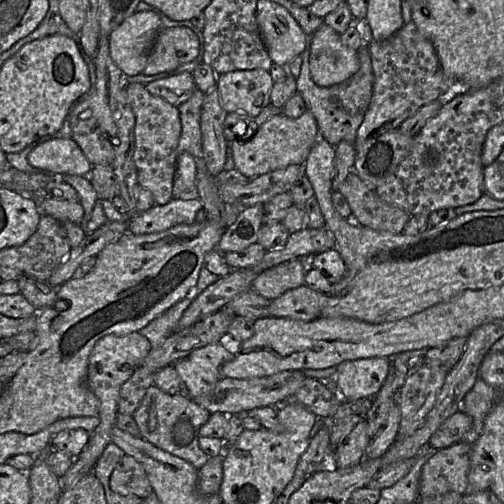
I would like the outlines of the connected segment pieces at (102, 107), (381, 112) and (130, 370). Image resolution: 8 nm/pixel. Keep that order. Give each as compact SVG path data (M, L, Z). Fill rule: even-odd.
M99 36L98 51L94 60L96 87L93 96L81 102L70 114L72 139L80 147L92 165L112 167L115 159L113 139L117 137L114 110L117 109L118 92L128 84L125 74L113 62L109 52L109 38Z
M413 21L391 37L369 44L374 86L370 105L353 142L356 151L369 138L398 128L421 107L436 100L453 97L467 90L455 78L444 73L433 43L426 38Z
M139 331L125 335L110 334L100 339L95 345L88 362L88 385L100 402L100 424L90 434L88 444L76 458L92 461L95 465L105 448L111 443L113 426L116 424L120 389L122 385L142 366L152 350L150 341Z

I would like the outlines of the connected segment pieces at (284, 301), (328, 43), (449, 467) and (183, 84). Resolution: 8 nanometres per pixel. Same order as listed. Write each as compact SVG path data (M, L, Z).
M302 285L289 289L271 300L270 316L309 321L320 316L327 304L328 294Z
M325 23L309 36L310 73L320 87L342 83L360 68L358 51L346 46L340 36Z
M459 441L435 450L422 468L419 499L448 492L465 494L471 448L472 445Z
M188 72L152 81L145 87L151 95L159 97L176 107L190 99L197 89L192 74Z

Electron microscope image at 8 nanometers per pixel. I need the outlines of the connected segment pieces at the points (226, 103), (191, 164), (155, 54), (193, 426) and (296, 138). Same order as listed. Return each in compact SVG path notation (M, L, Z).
M263 69L239 70L219 75L216 87L220 104L227 113L238 112L256 117L271 104L274 81Z
M188 152L180 153L174 173L173 198L198 199L197 173L195 157Z
M187 27L162 28L158 33L147 64L142 72L147 76L171 72L194 61L199 54L199 39Z
M153 384L132 416L137 423L140 436L154 446L188 461L198 470L208 462L210 457L199 445L199 431L209 420L211 413L185 393L168 394Z
M306 111L298 118L290 118L280 113L267 120L249 138L245 138L245 142L233 140L228 146L235 169L252 179L289 165L304 164L309 150L318 137L320 137L318 125L311 112Z

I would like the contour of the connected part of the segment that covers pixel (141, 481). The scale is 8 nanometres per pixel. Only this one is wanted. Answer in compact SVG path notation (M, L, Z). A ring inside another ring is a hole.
M127 454L113 470L109 485L113 492L121 496L136 495L145 499L153 492L142 464Z

